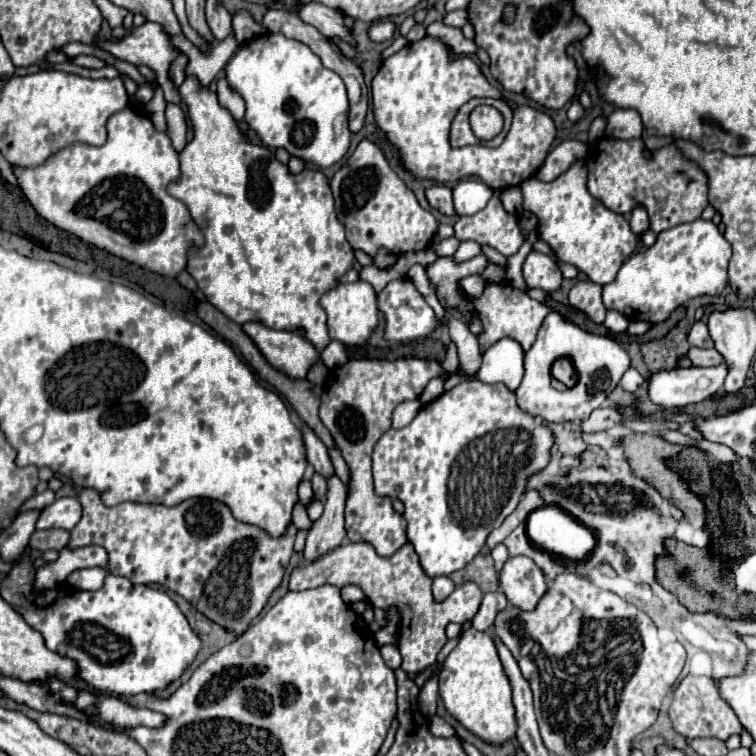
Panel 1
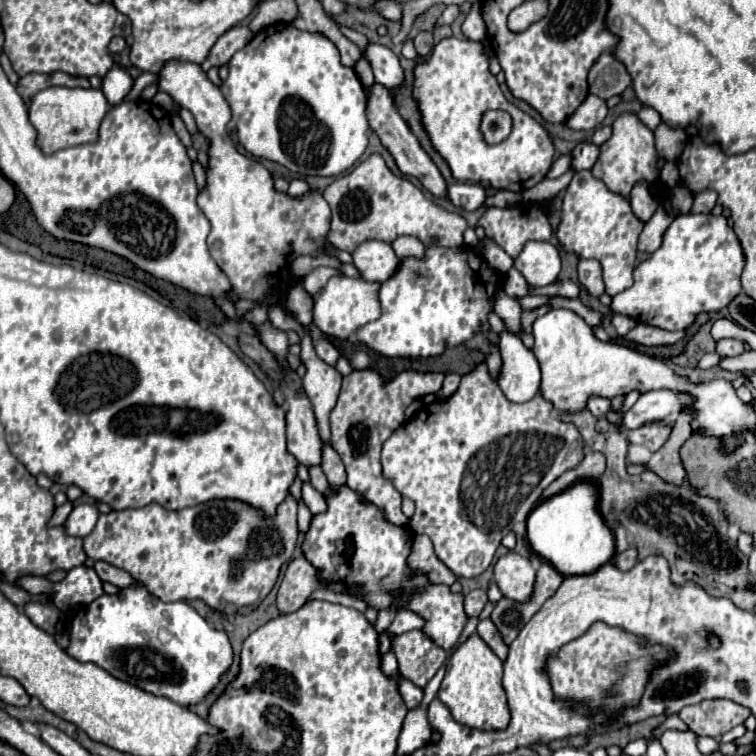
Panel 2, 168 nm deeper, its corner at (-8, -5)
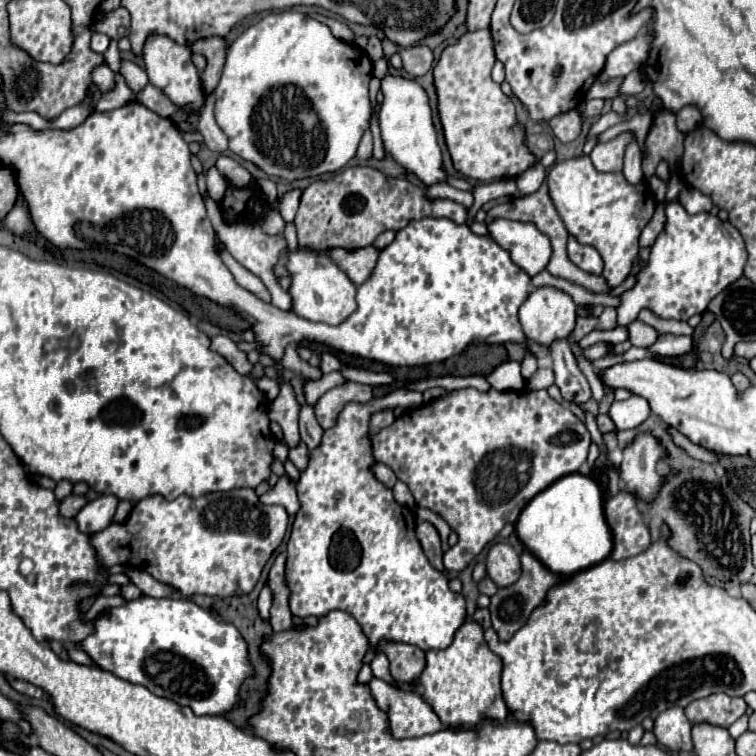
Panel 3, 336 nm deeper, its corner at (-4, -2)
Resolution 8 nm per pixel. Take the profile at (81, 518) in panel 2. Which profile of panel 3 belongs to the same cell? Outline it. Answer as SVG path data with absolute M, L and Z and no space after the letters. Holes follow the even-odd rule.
M100 495L94 501L86 503L76 515L78 529L82 533L88 533L88 531L96 533L96 531L106 529L112 523L116 505L118 505L118 499L112 495Z

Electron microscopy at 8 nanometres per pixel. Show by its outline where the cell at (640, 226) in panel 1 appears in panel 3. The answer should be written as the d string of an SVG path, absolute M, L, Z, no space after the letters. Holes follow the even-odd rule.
M632 141L626 149L624 155L624 177L630 185L638 185L644 181L644 173L642 173L642 157L640 157L640 149L638 143Z

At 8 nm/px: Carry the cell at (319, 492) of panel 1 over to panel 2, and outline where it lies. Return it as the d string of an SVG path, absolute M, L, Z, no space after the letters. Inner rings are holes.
M310 466L310 468L308 468L308 474L310 474L310 484L312 484L318 492L328 490L328 480L326 480L324 472L320 470L320 466Z

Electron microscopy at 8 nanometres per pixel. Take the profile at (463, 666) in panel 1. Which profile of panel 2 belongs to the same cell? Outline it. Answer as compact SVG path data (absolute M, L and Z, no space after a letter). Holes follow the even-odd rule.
M472 634L446 660L446 674L438 690L438 698L448 706L456 722L478 730L504 730L510 724L510 710L502 690L502 660L488 644Z

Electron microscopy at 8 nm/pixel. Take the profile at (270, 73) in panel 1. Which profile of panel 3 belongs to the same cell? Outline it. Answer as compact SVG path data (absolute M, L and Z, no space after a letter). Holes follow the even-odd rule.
M298 11L270 13L260 23L248 27L248 31L244 31L238 39L234 39L230 49L228 49L222 79L216 87L216 109L214 109L216 123L228 135L228 143L230 143L228 147L236 155L240 155L242 159L256 163L266 175L276 175L276 177L282 177L286 181L294 181L294 179L302 179L302 177L318 177L322 173L332 173L332 171L342 169L356 155L362 133L370 125L370 99L368 99L370 73L372 73L372 63L370 63L368 55L362 49L356 49L350 43L336 39L326 25L322 25L322 23L318 23L318 21L306 17L304 13L298 13Z

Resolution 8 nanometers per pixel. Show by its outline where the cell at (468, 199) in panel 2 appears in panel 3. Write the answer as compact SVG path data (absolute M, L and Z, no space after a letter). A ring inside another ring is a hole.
M386 73L380 81L384 93L384 103L378 113L378 123L382 131L384 149L406 169L418 175L426 185L446 183L446 171L440 165L440 147L436 141L436 131L432 125L432 111L424 89L414 79L404 79L402 75Z

